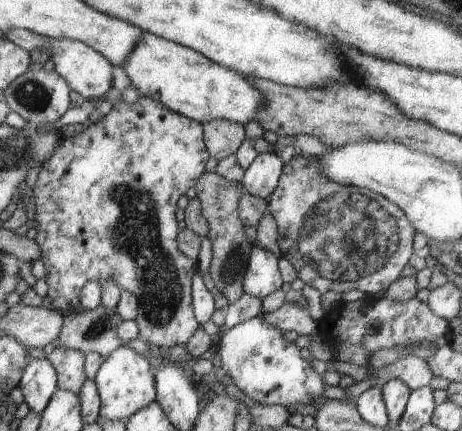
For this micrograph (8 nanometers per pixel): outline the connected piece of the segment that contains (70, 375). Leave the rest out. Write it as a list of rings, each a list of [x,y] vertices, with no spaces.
[[[59,345],[46,357],[57,372],[58,389],[71,391],[71,393],[79,395],[79,391],[81,391],[82,385],[86,380],[83,367],[84,353],[82,351],[73,351],[73,349],[65,349],[63,345]]]

